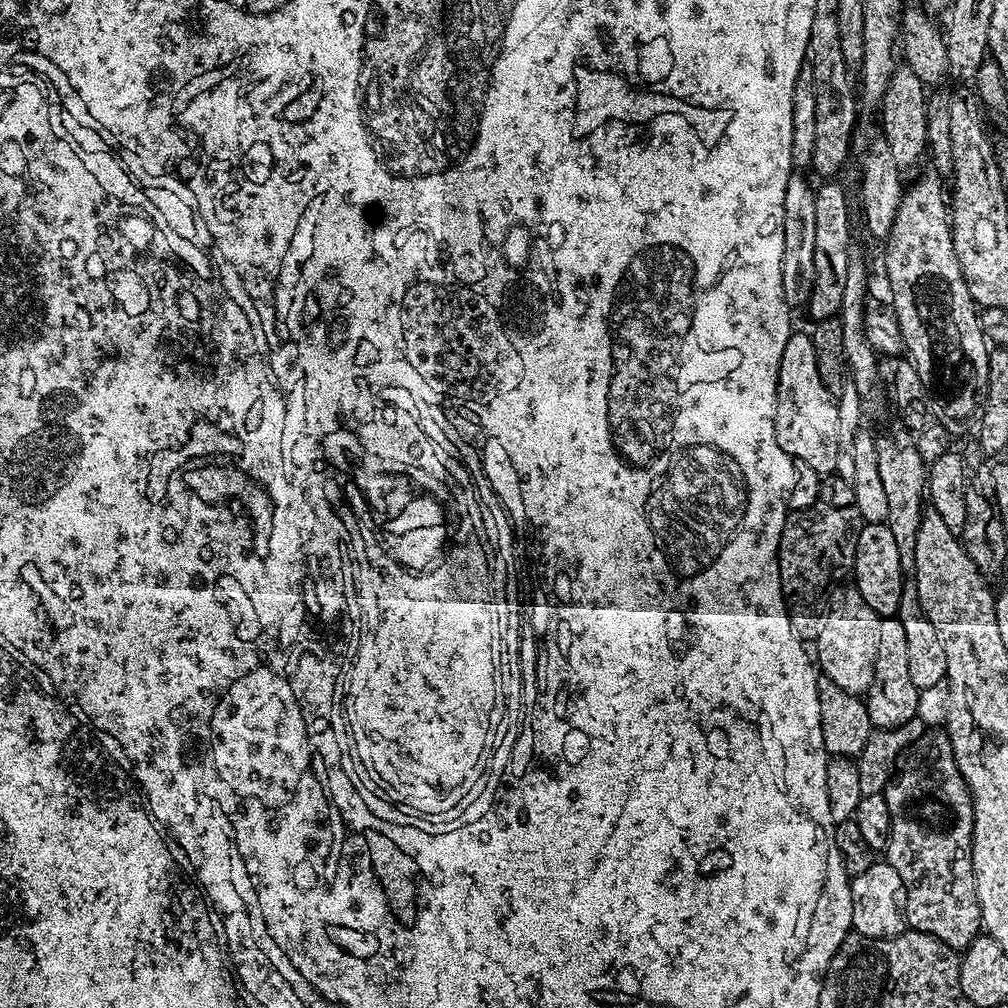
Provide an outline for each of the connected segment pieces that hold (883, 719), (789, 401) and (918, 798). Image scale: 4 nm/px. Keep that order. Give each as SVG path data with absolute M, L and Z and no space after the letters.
M899 618L881 619L878 626L878 655L874 657L874 682L870 682L866 703L873 729L897 728L917 719L921 689L914 686L906 667L906 626Z
M793 331L786 342L786 350L782 350L782 362L778 370L778 386L776 387L776 441L793 461L801 460L810 466L810 470L821 474L835 473L838 466L838 400L837 397L822 386L822 378L818 378L818 362L814 358L814 342L807 331Z
M925 731L923 737L904 753L896 771L892 773L892 781L885 786L883 793L886 806L890 806L892 819L886 862L898 870L902 885L902 911L907 927L914 932L930 934L951 948L969 948L982 932L976 879L972 869L974 810L972 791L958 770L947 731Z

